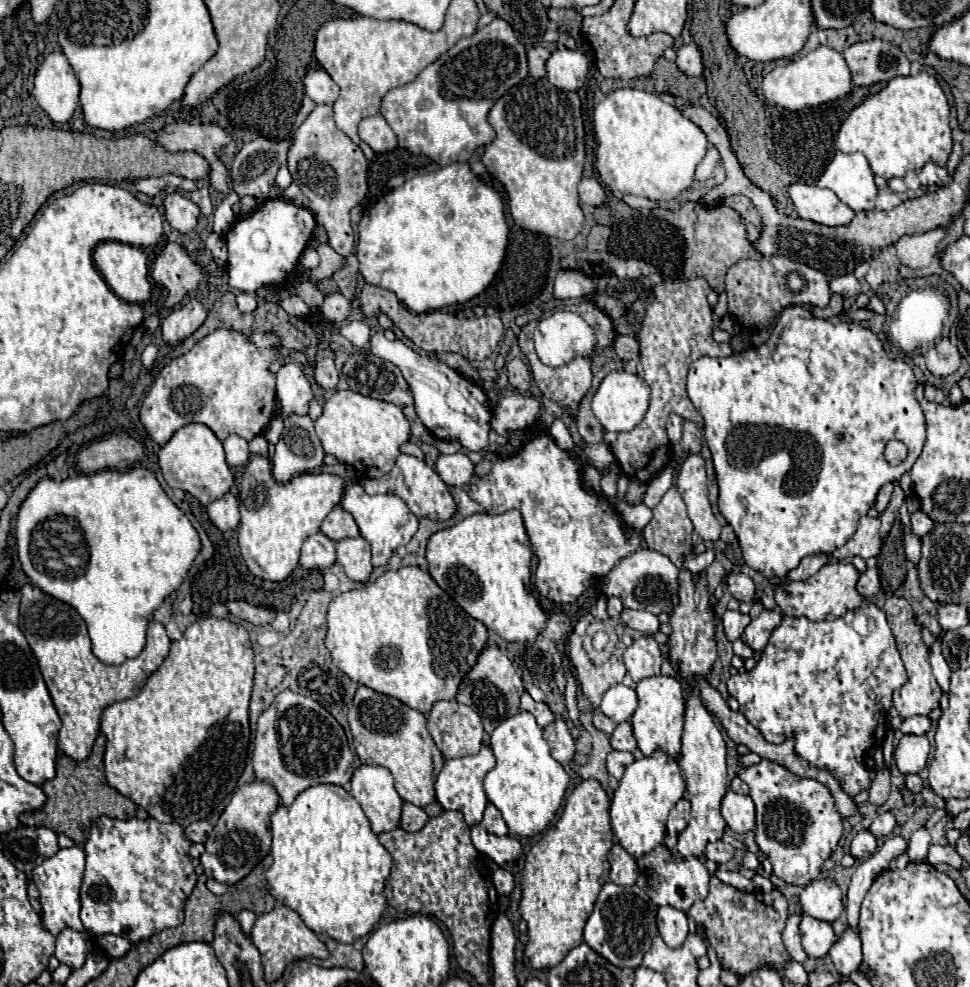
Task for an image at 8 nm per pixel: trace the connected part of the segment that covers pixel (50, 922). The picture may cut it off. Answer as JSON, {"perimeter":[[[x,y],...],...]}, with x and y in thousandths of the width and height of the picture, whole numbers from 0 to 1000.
{"perimeter":[[[80,858],[62,860],[56,868],[47,870],[33,882],[33,893],[41,903],[41,917],[43,917],[43,937],[54,947],[60,947],[66,939],[87,943],[82,933],[82,897],[87,887],[87,862]]]}

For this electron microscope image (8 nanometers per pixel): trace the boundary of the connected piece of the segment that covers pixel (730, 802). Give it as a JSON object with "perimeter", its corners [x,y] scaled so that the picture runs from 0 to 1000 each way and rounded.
{"perimeter":[[[751,799],[744,810],[742,824],[757,844],[769,844],[777,840],[777,814],[771,805],[761,805]]]}

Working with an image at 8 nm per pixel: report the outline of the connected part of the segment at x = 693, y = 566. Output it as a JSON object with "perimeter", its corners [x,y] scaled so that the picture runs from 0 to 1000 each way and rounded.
{"perimeter":[[[730,554],[726,560],[722,560],[722,562],[715,562],[715,564],[707,564],[707,576],[709,579],[713,579],[713,581],[722,581],[722,579],[726,579],[732,570],[736,568],[736,556],[734,554]]]}

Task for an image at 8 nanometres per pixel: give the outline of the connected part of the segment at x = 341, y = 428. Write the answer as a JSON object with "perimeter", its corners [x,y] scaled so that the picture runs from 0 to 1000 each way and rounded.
{"perimeter":[[[346,396],[336,404],[332,420],[324,427],[324,433],[336,459],[363,471],[371,483],[388,485],[404,477],[412,461],[410,453],[423,443],[423,429],[410,410],[375,402],[367,396]]]}

